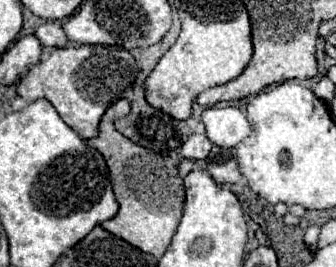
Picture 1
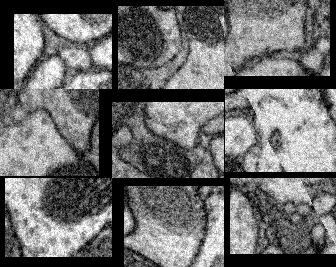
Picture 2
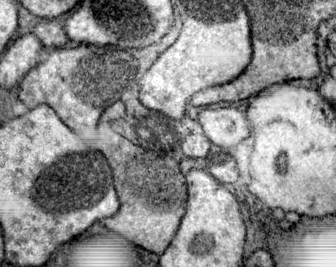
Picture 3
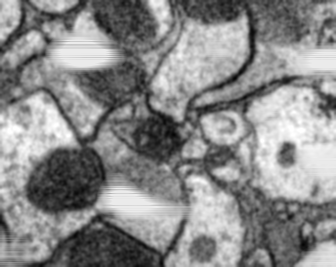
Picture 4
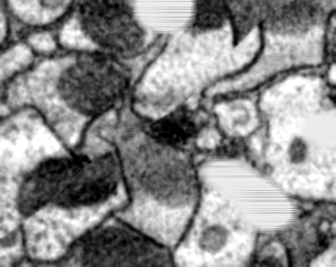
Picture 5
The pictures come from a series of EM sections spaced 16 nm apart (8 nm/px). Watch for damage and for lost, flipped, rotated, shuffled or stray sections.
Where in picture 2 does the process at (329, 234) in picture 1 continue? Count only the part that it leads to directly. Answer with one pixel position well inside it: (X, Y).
(323, 204)

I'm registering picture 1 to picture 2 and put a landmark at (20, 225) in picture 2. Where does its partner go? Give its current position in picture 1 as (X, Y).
(7, 217)

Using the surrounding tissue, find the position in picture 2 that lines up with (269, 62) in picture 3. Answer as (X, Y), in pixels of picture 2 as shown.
(247, 36)

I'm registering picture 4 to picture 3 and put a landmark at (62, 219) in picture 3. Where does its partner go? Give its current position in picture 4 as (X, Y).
(62, 217)

